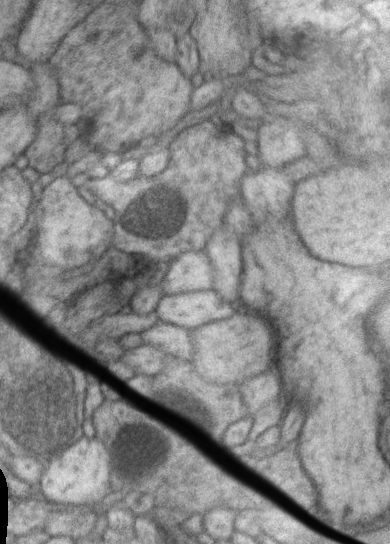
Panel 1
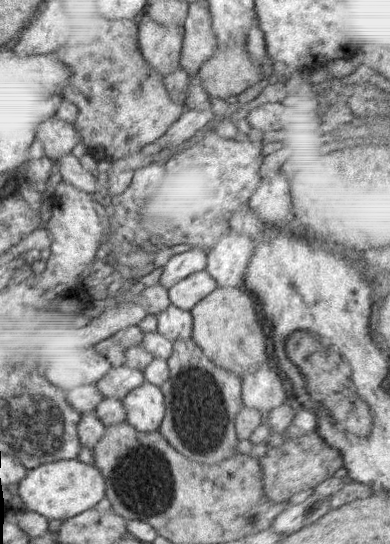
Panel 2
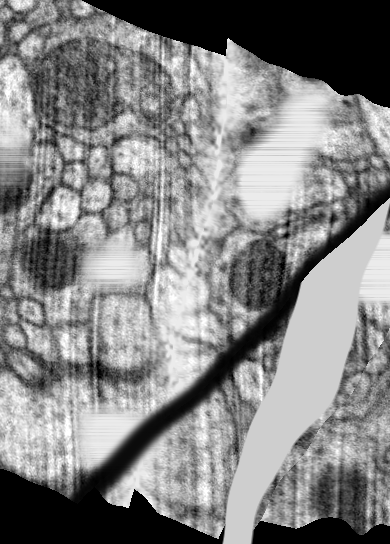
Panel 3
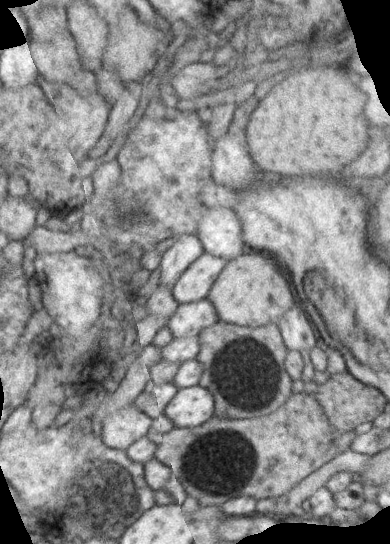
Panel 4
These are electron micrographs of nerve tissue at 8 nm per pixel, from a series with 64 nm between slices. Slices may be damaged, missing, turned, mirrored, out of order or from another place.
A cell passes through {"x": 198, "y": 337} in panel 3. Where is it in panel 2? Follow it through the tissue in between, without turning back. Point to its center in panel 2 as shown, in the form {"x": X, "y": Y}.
{"x": 227, "y": 262}

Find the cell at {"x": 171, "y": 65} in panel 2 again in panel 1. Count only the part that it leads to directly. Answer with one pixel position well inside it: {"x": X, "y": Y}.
{"x": 175, "y": 11}

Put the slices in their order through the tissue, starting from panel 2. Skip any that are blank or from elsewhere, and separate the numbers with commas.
2, 4, 1, 3

